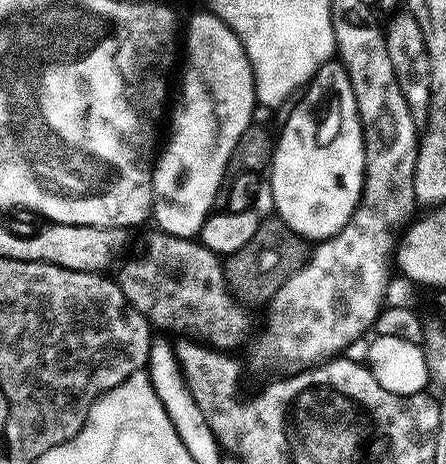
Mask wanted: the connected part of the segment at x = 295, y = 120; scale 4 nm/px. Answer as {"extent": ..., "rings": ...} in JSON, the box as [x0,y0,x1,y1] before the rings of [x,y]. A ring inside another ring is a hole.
{"extent":[269,62,366,242],"rings":[[[328,62],[320,66],[294,103],[294,110],[282,121],[283,133],[278,133],[275,155],[269,165],[271,200],[275,203],[274,215],[278,219],[286,222],[304,240],[320,242],[336,236],[345,227],[362,198],[363,171],[366,166],[363,126],[353,86],[342,63]]]}

